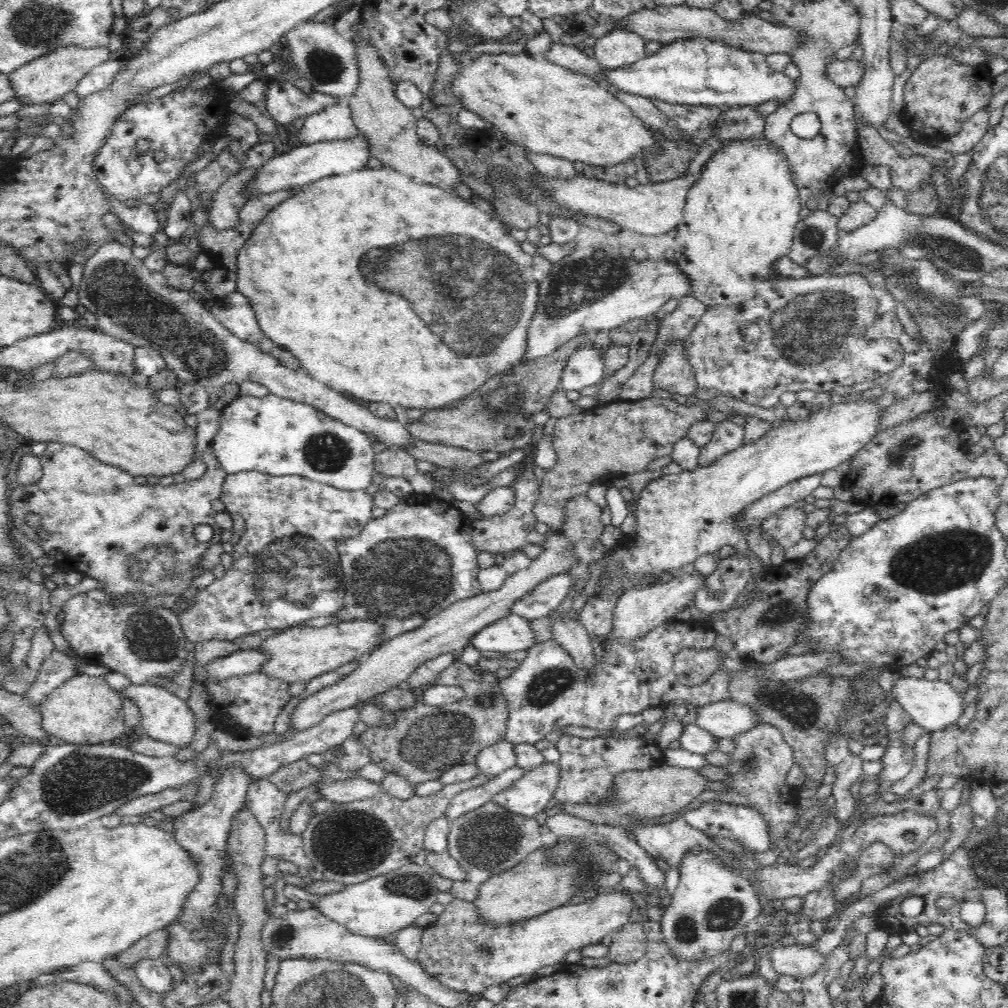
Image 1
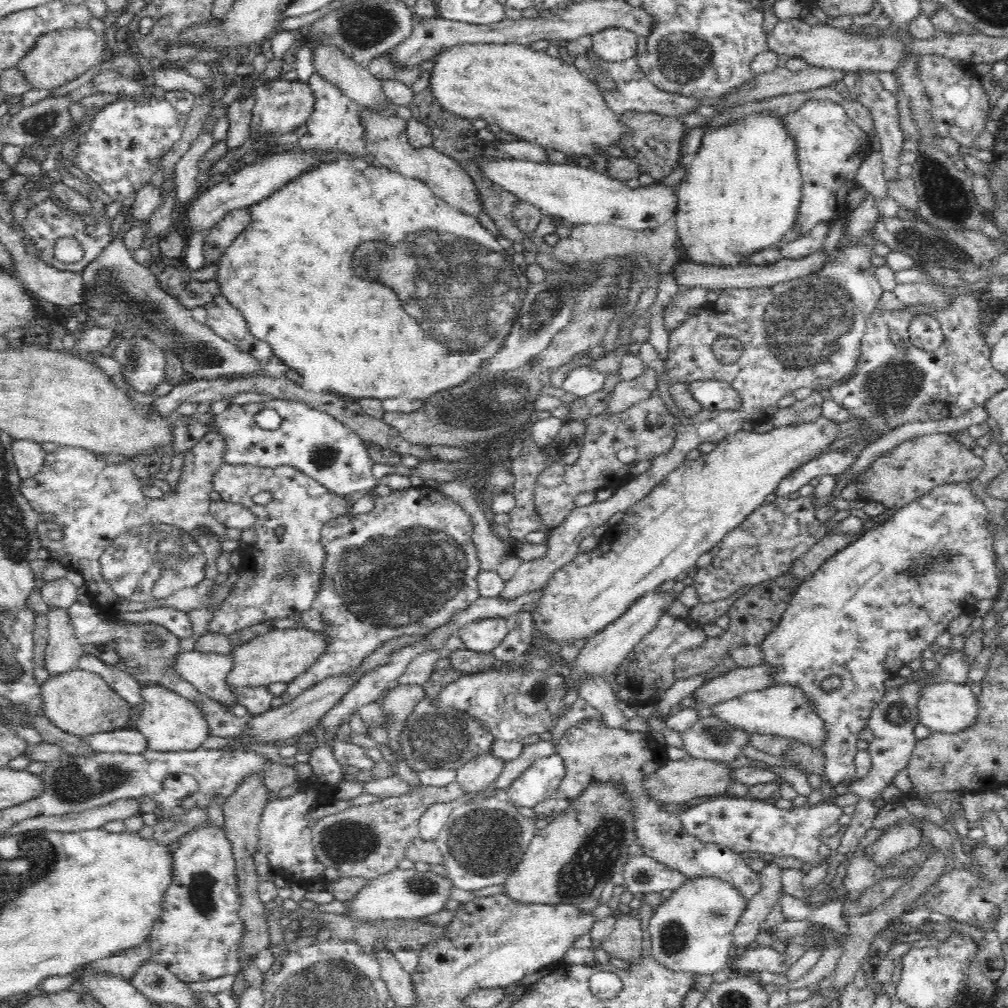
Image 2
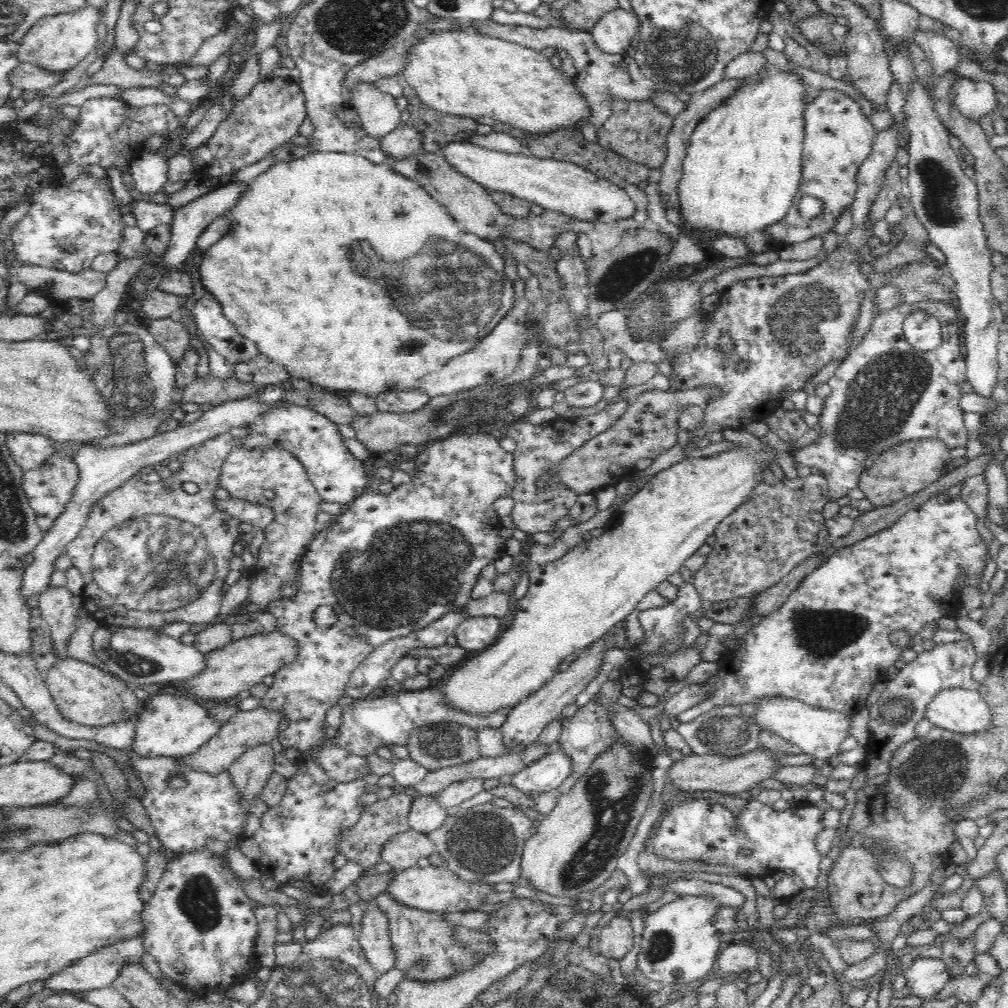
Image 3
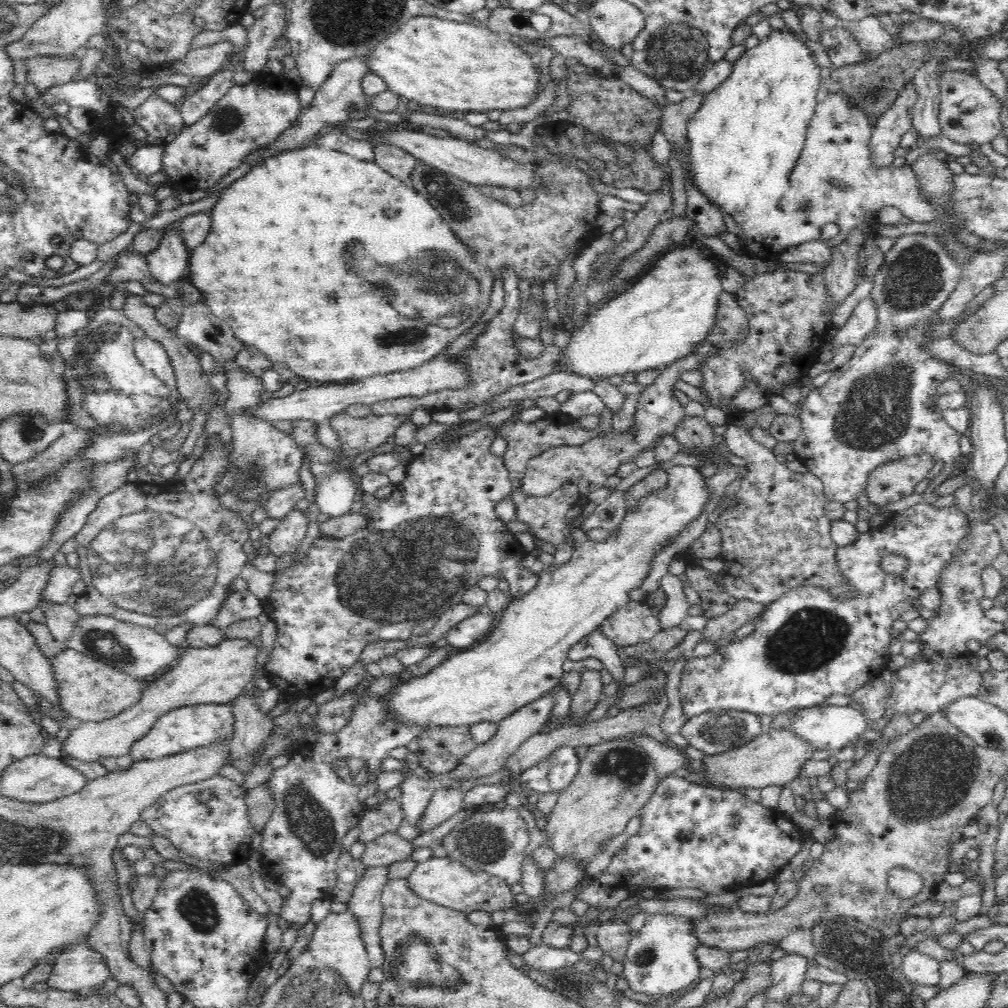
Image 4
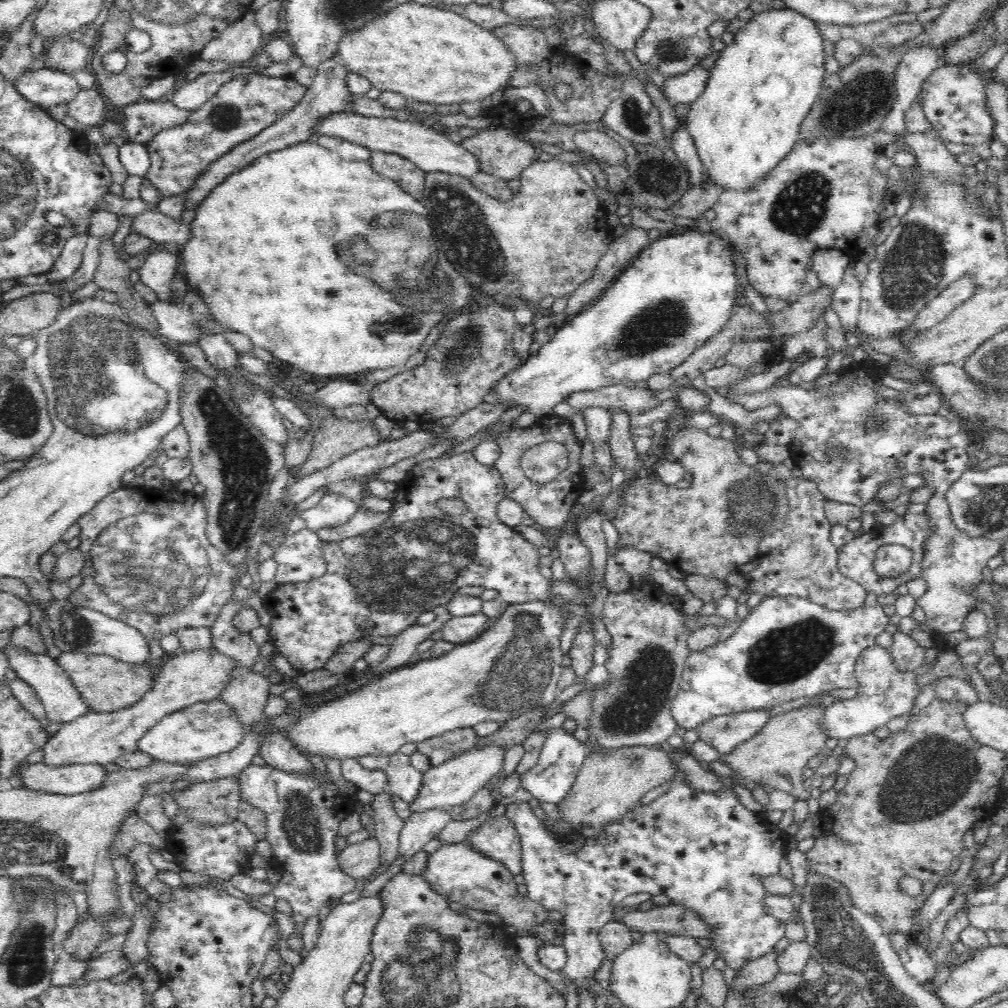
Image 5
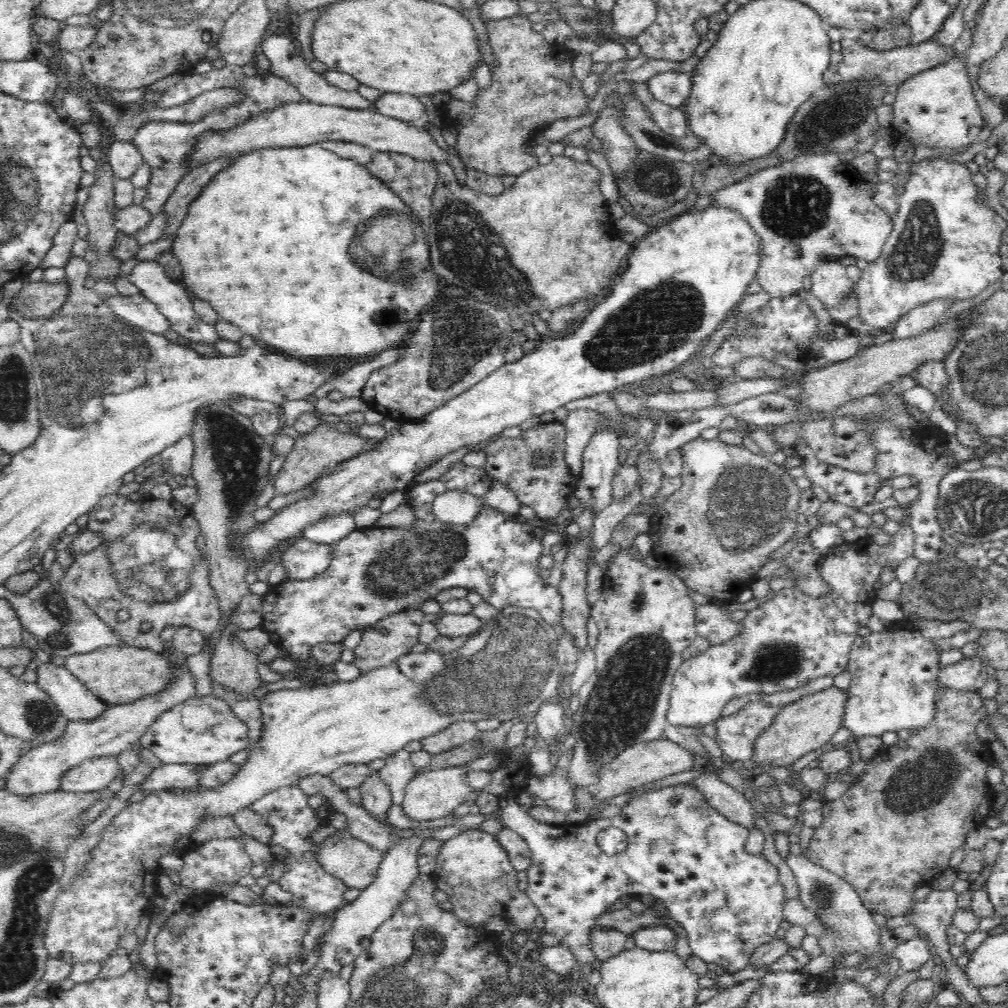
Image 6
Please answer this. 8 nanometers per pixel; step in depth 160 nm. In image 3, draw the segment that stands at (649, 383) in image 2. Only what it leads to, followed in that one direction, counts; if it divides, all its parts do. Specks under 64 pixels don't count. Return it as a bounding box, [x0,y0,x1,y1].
[506,396,630,535]

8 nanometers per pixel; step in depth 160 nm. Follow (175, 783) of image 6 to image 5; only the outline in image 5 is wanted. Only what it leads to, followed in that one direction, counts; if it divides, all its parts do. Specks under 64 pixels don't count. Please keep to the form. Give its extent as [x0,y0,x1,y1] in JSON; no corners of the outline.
[185,733,261,784]

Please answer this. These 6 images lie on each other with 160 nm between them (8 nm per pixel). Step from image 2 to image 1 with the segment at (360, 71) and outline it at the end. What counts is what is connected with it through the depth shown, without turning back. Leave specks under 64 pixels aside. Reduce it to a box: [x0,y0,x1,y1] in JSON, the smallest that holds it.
[282,19,359,98]

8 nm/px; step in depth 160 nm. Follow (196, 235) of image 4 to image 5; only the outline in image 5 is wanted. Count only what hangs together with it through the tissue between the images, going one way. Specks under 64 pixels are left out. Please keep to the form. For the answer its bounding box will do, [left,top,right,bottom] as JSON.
[131,207,190,250]

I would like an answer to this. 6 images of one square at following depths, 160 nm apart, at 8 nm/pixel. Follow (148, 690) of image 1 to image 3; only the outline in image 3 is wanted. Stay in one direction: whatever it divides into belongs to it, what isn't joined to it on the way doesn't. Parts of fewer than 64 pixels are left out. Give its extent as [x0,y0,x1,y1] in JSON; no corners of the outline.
[133,692,220,757]

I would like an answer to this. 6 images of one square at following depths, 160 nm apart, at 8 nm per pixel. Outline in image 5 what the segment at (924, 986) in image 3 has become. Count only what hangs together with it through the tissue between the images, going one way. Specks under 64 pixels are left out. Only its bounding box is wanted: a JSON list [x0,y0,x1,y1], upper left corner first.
[897,940,935,983]

